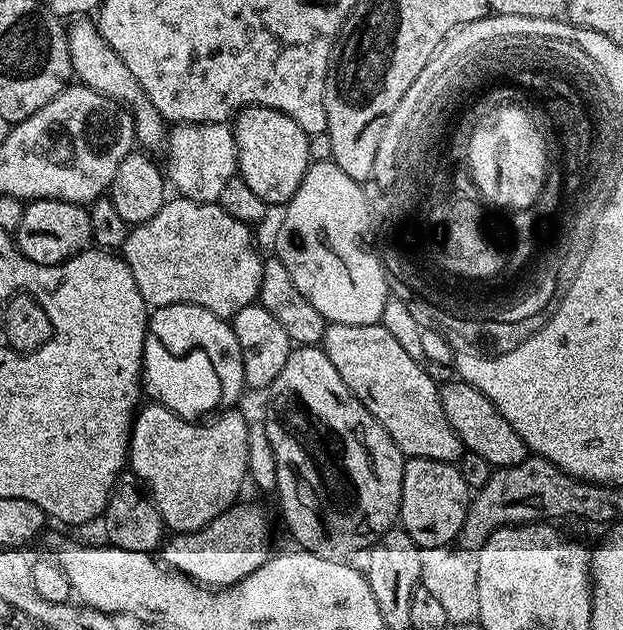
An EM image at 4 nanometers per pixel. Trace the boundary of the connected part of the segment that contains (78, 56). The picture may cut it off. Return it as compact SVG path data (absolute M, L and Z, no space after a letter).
M78 18L69 25L66 33L68 54L70 55L70 67L77 83L85 84L87 88L96 90L102 96L121 102L134 117L134 138L139 149L147 153L155 154L163 151L168 135L167 121L162 119L158 108L152 106L148 94L136 82L132 70L124 66L120 54L108 46L108 42L100 34L97 23L90 18Z

